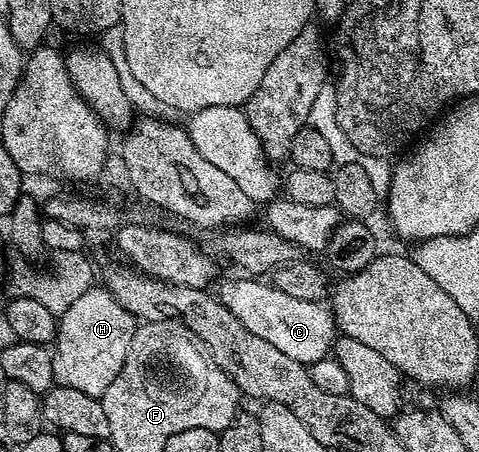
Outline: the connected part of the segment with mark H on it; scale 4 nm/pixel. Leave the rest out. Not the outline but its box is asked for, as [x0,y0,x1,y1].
[52,287,136,399]

